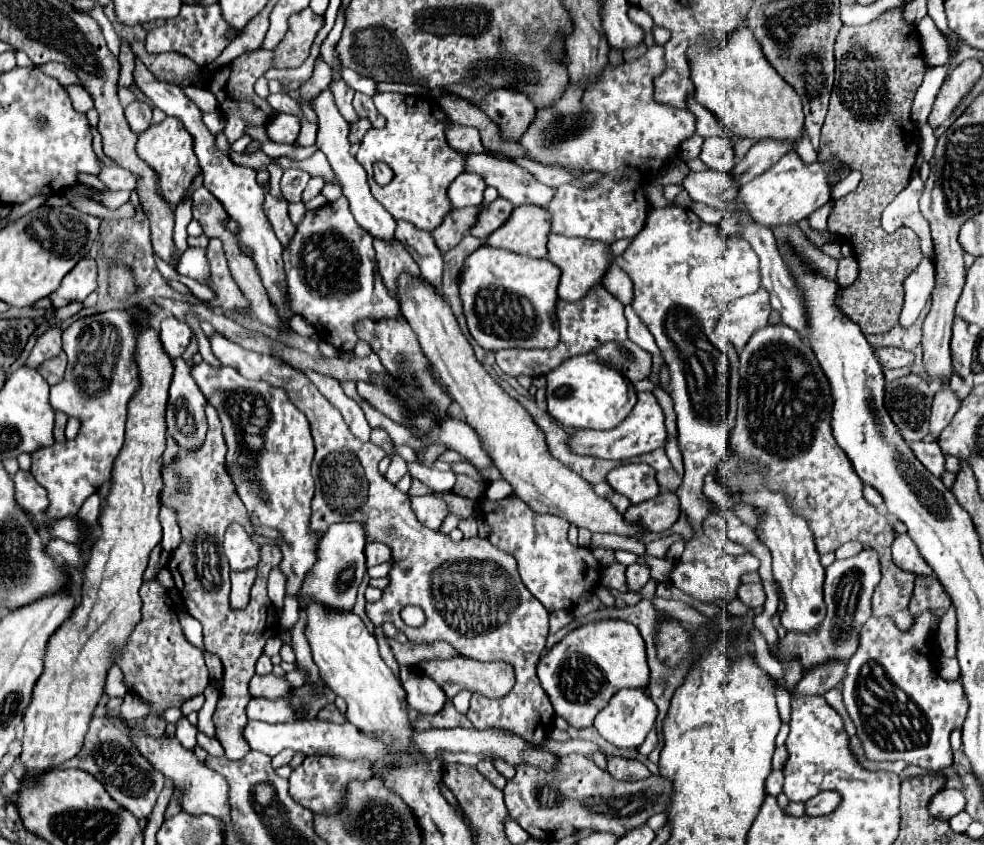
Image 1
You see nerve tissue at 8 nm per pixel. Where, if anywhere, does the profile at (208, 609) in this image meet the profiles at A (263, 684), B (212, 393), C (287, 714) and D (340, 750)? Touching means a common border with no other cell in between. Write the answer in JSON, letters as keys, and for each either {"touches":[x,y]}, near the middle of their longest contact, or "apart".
{"A":{"touches":[248,684]},"B":{"touches":[228,470]},"C":{"touches":[246,708]},"D":{"touches":[244,737]}}

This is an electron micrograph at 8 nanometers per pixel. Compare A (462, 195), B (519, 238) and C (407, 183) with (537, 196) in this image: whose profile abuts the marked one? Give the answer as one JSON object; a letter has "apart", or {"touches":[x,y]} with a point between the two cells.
{"A":{"touches":[478,175]},"B":{"touches":[532,204]},"C":{"touches":[465,163]}}

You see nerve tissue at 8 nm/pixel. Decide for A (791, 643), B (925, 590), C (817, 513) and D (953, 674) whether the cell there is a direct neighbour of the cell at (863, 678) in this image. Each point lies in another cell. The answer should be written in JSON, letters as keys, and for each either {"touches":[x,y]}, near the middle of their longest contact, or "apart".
{"A":{"touches":[859,637]},"B":{"touches":[928,610]},"C":{"touches":[894,622]},"D":{"touches":[940,675]}}

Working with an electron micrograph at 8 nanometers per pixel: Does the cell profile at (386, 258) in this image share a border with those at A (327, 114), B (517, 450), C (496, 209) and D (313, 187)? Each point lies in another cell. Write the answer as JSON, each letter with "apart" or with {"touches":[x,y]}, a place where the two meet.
{"A":{"touches":[384,240]},"B":{"touches":[397,283]},"C":"apart","D":"apart"}

